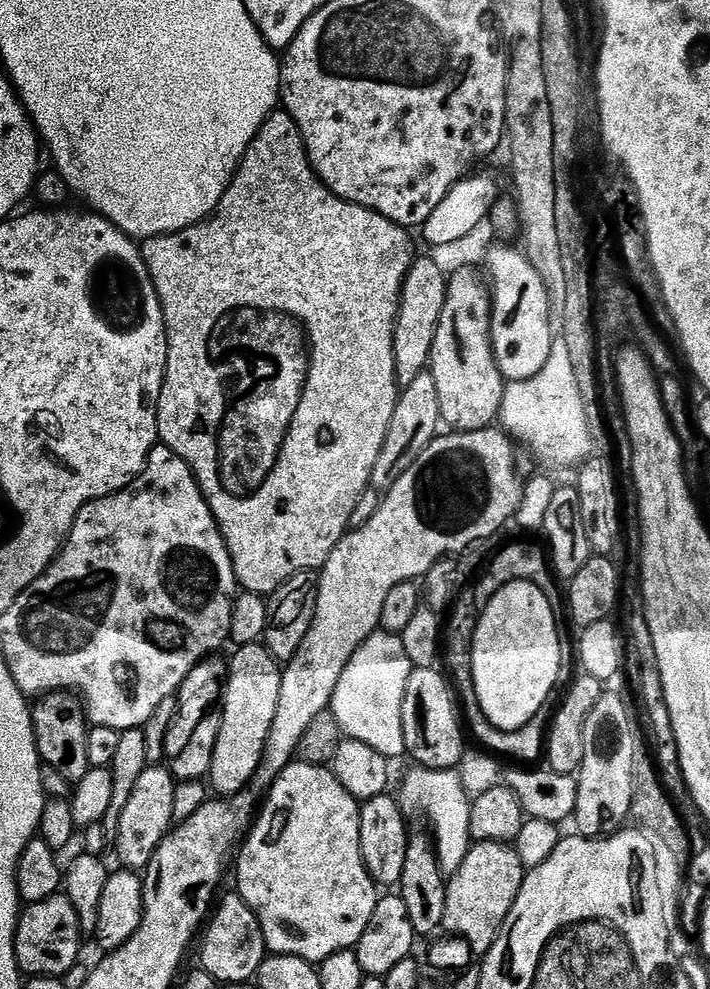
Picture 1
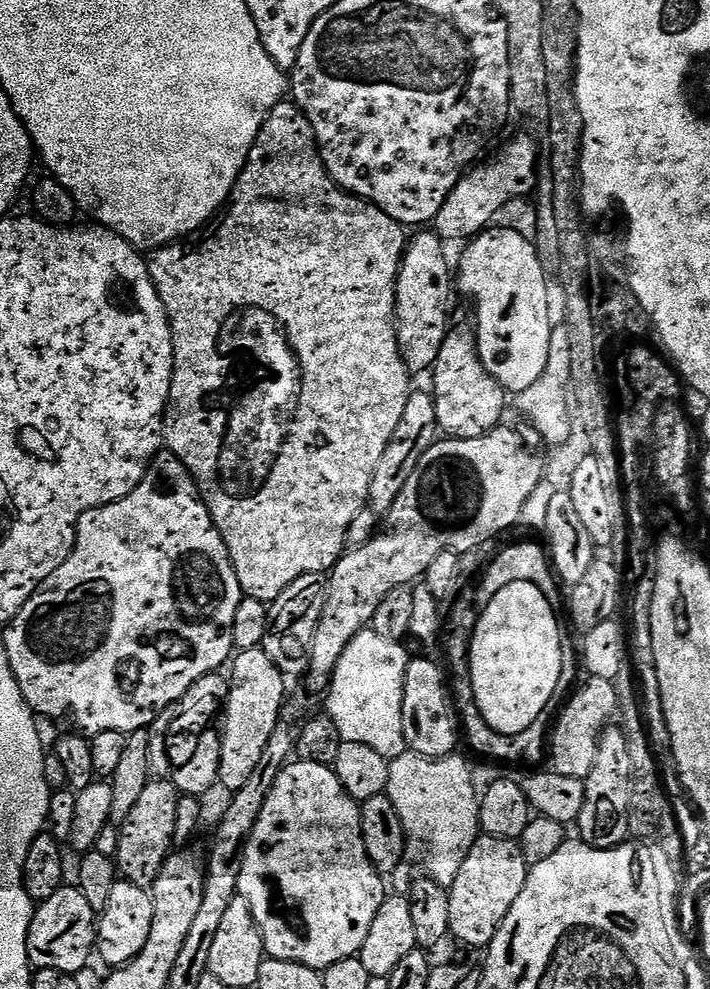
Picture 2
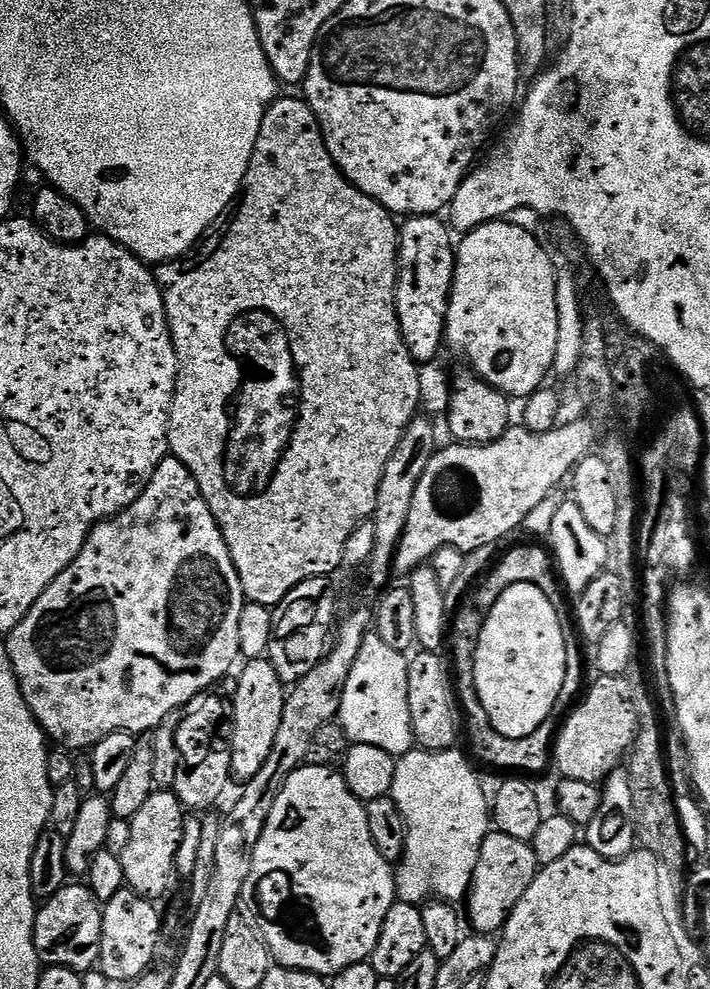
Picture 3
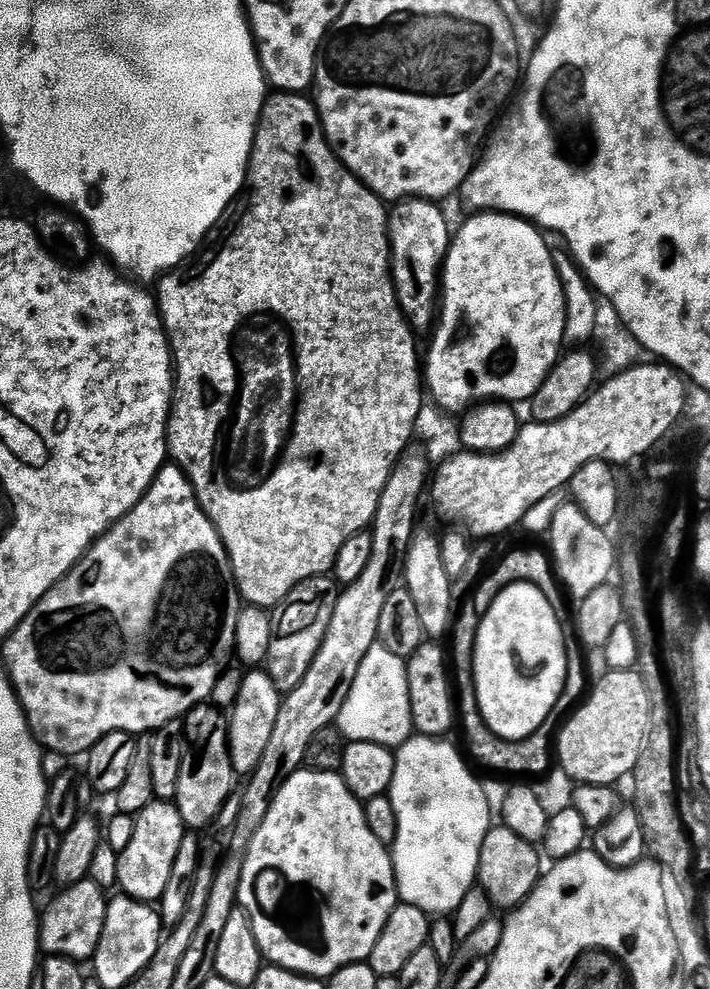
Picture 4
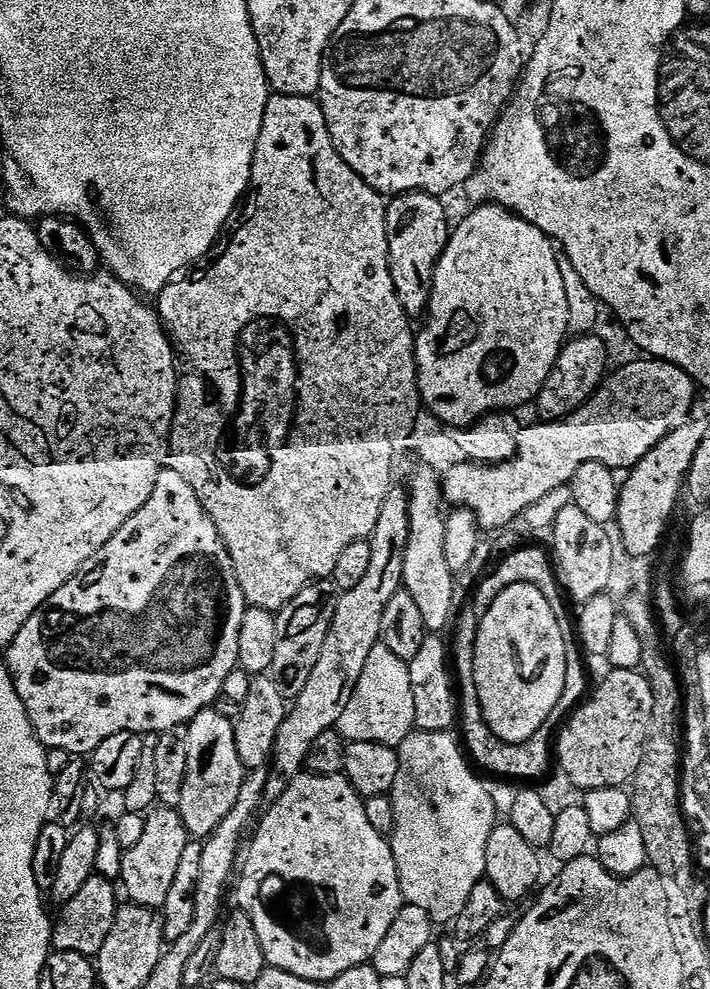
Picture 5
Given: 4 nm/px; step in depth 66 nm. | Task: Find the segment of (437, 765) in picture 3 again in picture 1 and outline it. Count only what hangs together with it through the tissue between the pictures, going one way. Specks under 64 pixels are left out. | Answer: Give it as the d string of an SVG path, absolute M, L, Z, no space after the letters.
M412 768L398 791L401 807L409 817L416 815L430 826L436 840L434 851L441 869L448 874L454 873L472 845L469 834L471 797L465 790L459 771L455 769Z

